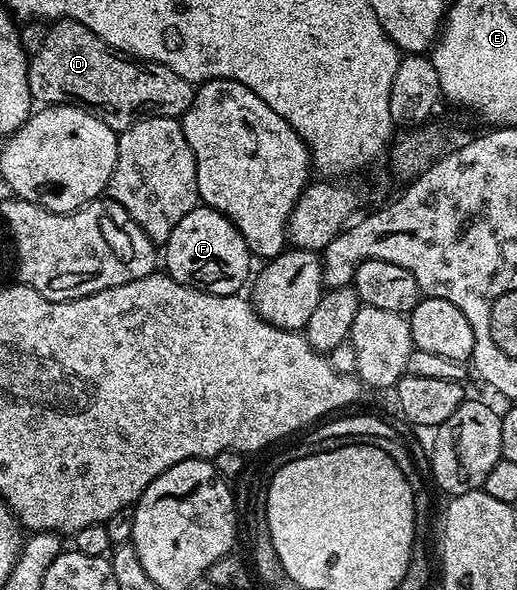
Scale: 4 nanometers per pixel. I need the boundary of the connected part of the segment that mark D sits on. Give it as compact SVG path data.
M56 20L41 50L30 57L27 81L36 105L72 104L91 112L114 132L124 132L145 116L182 117L195 97L192 81L152 60L137 60L111 48L76 20Z

